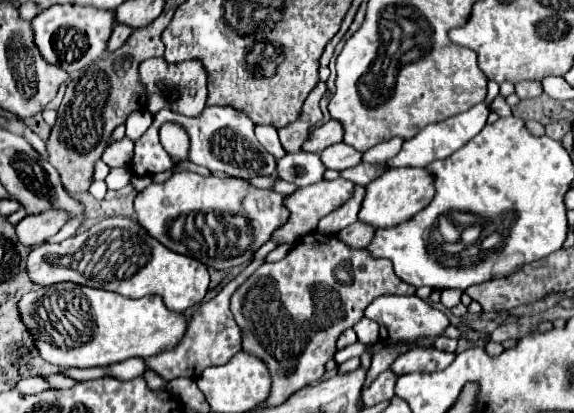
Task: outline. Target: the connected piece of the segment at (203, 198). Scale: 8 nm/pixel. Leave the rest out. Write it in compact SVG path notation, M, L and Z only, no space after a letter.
M182 169L176 171L168 181L160 185L152 183L144 191L140 191L134 201L134 211L136 211L136 221L170 251L180 255L190 255L200 263L204 263L206 267L226 271L236 265L248 263L254 257L254 253L270 239L270 235L278 227L282 227L282 223L286 223L288 211L284 199L286 199L284 195L276 191L256 189L244 179L216 177L216 175L204 177L188 169Z

